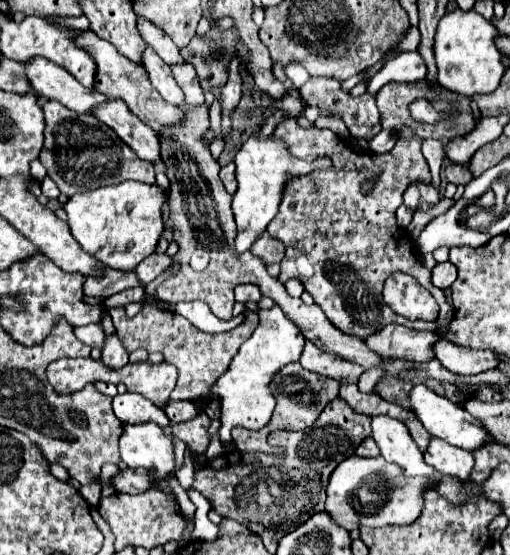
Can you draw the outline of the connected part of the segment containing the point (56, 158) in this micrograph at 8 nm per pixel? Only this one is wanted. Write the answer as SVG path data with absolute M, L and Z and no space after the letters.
M56 100L44 102L44 148L40 152L40 162L48 170L48 176L58 184L60 192L66 196L96 190L102 186L118 184L124 180L138 180L154 184L154 164L140 158L126 158L128 146L116 138L114 130L98 124L90 114L76 114Z

